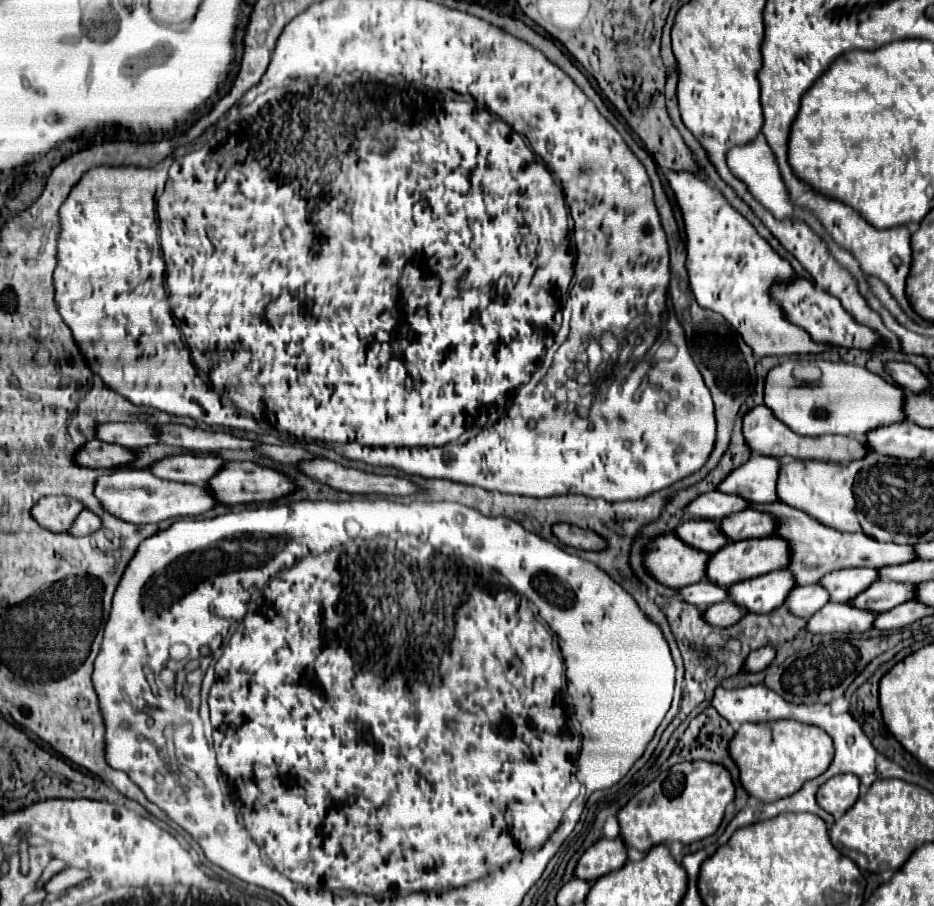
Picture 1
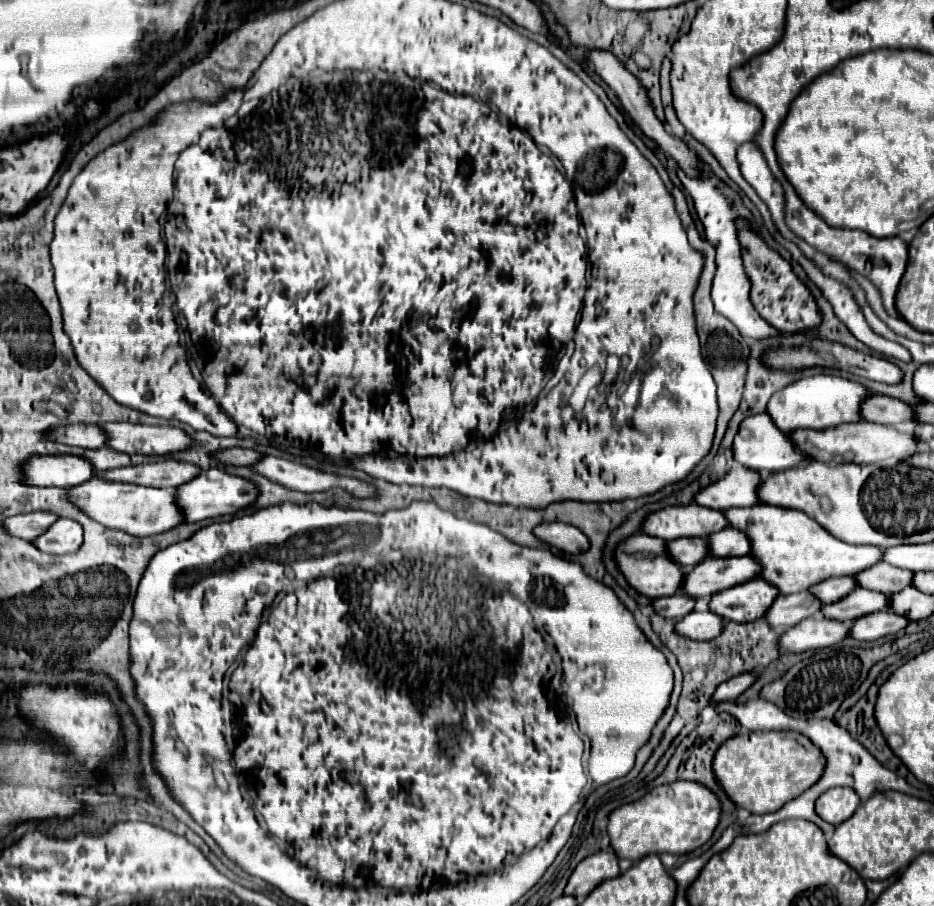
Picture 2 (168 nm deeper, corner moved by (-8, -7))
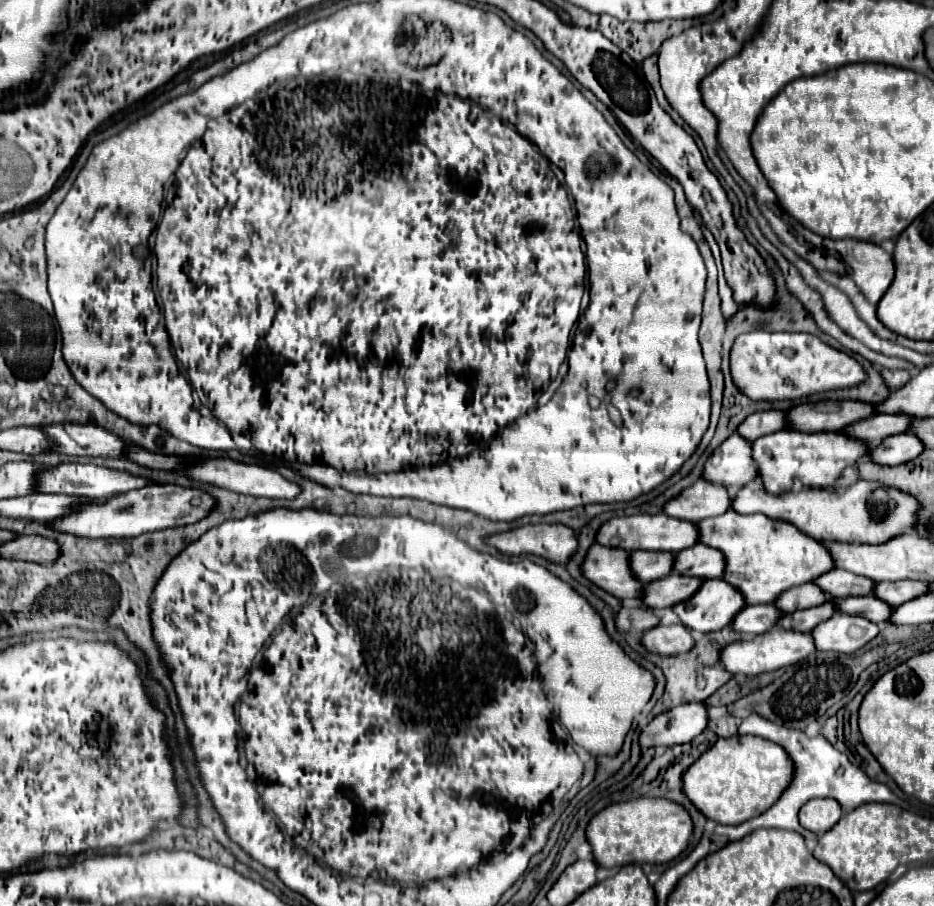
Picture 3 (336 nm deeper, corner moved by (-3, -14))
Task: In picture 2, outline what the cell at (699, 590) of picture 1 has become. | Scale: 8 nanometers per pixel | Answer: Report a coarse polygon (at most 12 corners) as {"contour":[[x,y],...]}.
{"contour":[[683,594],[663,596],[651,608],[667,620],[681,620],[695,600]]}

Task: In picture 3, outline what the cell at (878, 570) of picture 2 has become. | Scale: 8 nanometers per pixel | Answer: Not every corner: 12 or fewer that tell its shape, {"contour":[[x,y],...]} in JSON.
{"contour":[[832,569],[814,581],[830,597],[872,595],[868,577]]}

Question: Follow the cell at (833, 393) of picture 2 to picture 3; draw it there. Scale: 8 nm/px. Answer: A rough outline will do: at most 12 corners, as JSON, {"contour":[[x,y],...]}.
{"contour":[[786,409],[748,415],[738,433],[748,441],[788,429]]}

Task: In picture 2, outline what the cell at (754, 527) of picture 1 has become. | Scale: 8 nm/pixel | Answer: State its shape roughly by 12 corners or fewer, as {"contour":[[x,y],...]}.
{"contour":[[735,528],[707,538],[711,556],[747,556],[749,540]]}

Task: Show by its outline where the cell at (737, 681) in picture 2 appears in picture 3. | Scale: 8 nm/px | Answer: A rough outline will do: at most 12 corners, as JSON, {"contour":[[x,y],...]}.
{"contour":[[704,701],[654,717],[640,745],[688,743],[708,725]]}

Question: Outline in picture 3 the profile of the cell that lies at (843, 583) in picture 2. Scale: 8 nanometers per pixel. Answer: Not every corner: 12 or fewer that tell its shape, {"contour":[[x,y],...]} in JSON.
{"contour":[[814,583],[792,587],[776,599],[782,611],[826,603],[828,595]]}

